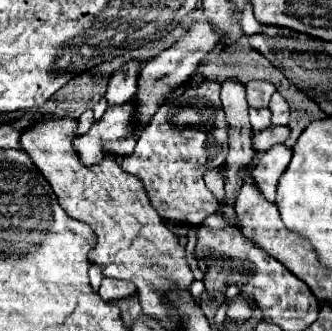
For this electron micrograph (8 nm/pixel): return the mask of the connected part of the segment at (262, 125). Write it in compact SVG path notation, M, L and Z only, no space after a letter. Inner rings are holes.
M250 108L250 122L254 132L262 132L272 126L272 114L268 108Z

